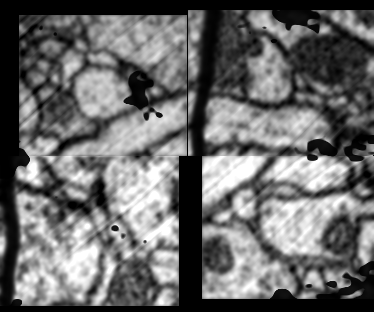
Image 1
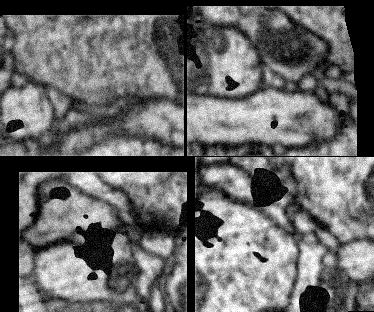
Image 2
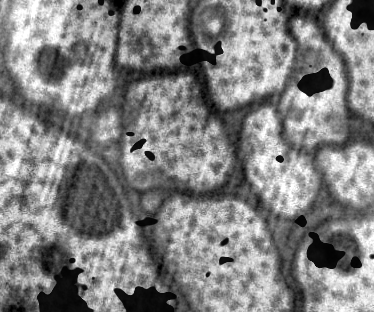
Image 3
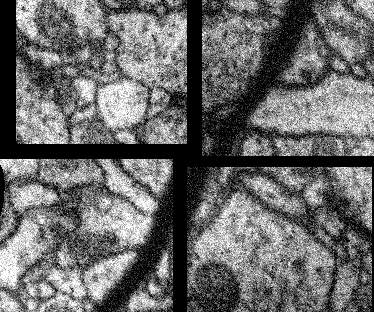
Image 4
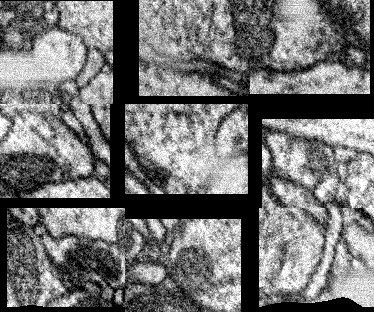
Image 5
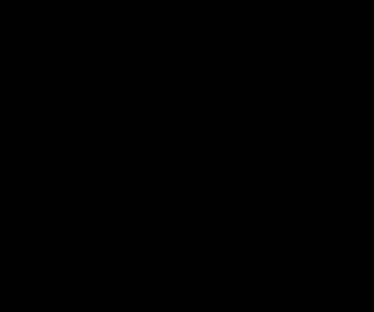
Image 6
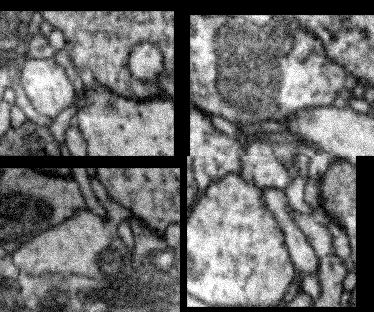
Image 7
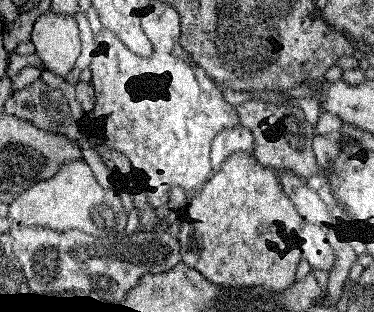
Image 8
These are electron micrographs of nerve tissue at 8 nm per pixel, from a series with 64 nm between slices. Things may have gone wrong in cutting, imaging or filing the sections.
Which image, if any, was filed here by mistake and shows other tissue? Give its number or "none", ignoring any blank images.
3

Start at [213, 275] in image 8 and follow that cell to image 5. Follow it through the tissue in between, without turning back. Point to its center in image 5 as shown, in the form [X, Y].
[236, 257]

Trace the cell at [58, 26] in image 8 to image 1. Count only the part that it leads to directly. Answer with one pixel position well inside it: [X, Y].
[102, 92]

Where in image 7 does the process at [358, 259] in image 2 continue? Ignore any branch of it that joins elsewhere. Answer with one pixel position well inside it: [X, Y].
[319, 236]

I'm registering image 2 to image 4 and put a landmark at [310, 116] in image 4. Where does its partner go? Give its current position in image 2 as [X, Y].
[239, 125]

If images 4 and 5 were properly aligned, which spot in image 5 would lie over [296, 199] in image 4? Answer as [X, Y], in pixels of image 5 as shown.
[303, 198]

